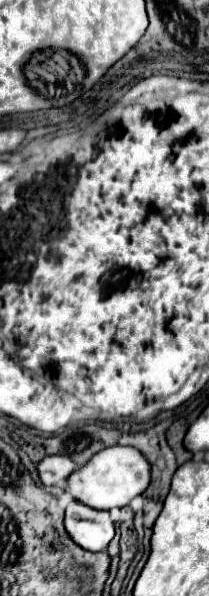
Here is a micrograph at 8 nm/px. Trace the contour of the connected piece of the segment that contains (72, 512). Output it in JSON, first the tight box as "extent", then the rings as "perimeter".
{"extent":[64,500,114,552],"perimeter":[[[74,500],[66,508],[64,528],[70,538],[88,552],[102,552],[114,538],[114,524],[108,512],[84,508]]]}

